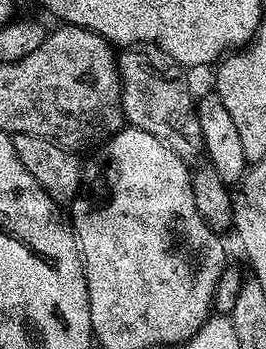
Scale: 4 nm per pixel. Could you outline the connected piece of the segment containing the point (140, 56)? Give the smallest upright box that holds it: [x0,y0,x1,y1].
[116,47,204,162]

